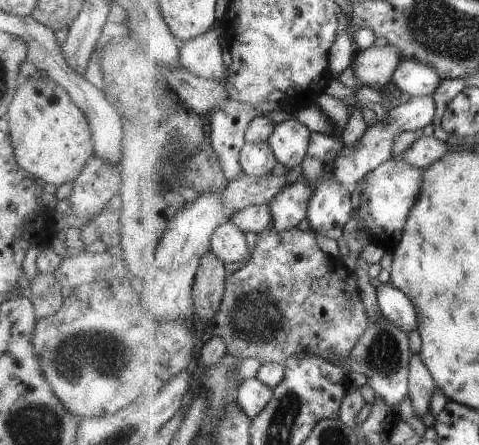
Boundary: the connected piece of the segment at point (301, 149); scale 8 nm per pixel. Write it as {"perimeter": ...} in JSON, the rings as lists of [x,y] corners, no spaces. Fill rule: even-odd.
{"perimeter":[[[294,115],[278,118],[275,129],[268,139],[278,163],[289,169],[302,165],[311,141],[311,129],[297,121]]]}

